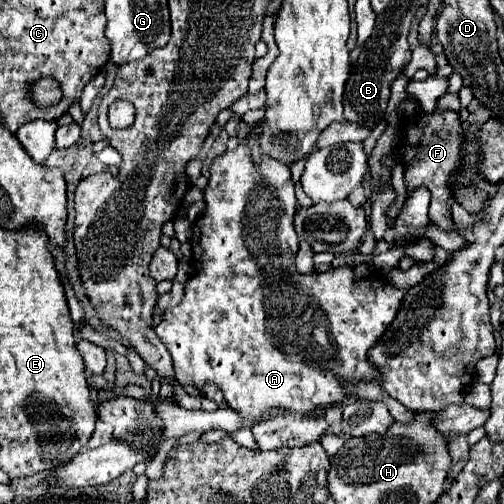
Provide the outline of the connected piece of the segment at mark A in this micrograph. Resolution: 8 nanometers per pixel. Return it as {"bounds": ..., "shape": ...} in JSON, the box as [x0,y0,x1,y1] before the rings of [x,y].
{"bounds":[155,120,403,416],"shape":[[[263,120],[251,124],[251,130],[247,132],[247,136],[239,142],[239,146],[235,150],[227,150],[213,160],[211,170],[209,170],[211,172],[209,184],[203,190],[205,214],[193,224],[193,236],[191,236],[191,250],[193,250],[191,260],[193,260],[195,272],[193,272],[191,280],[187,280],[187,284],[185,284],[183,300],[177,306],[163,312],[161,322],[155,328],[155,334],[159,336],[159,340],[165,344],[165,348],[173,356],[175,376],[177,376],[179,384],[195,386],[195,388],[215,384],[223,392],[227,406],[243,412],[245,416],[267,414],[273,408],[287,408],[287,410],[293,410],[299,414],[311,414],[317,408],[339,406],[345,400],[345,392],[341,388],[341,382],[345,382],[345,380],[355,380],[355,382],[357,380],[375,380],[375,368],[371,368],[371,364],[367,364],[367,348],[371,348],[371,344],[375,344],[379,334],[383,334],[383,328],[387,328],[387,324],[391,324],[391,320],[395,318],[395,312],[399,310],[399,300],[403,298],[403,290],[397,290],[395,286],[383,282],[379,276],[375,276],[375,278],[367,276],[361,282],[355,282],[353,268],[349,268],[349,266],[331,268],[327,272],[307,274],[307,276],[295,272],[293,262],[295,262],[299,238],[295,236],[295,230],[293,230],[293,214],[297,212],[297,198],[293,192],[289,164],[275,160],[267,154],[261,154],[261,162],[255,164],[251,148],[247,146],[249,140],[257,140],[257,142],[261,140],[263,128],[265,128]]]}

